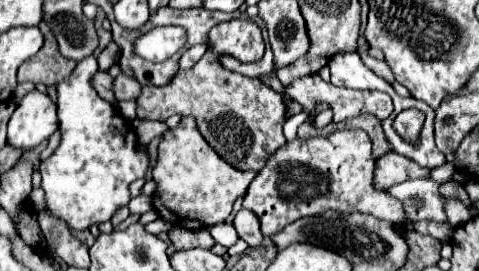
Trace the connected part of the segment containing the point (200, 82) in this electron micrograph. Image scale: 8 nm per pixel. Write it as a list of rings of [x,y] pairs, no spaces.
[[[241,18],[213,26],[209,32],[209,50],[193,68],[179,70],[165,86],[143,86],[143,92],[137,98],[137,118],[167,120],[171,114],[193,116],[203,138],[223,160],[237,170],[259,172],[269,156],[285,144],[281,132],[285,122],[285,104],[281,94],[265,86],[261,80],[241,76],[221,66],[219,56],[223,54],[223,32],[249,32],[249,36],[257,34],[255,26],[249,26],[249,20]]]

